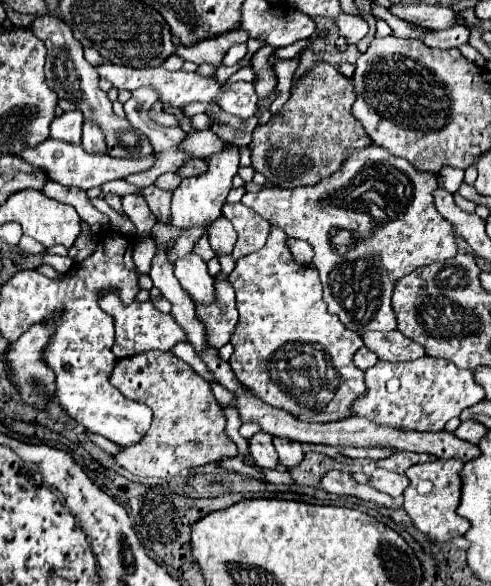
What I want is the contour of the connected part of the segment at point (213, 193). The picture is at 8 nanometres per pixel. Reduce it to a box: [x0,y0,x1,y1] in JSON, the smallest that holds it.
[172,146,238,226]

